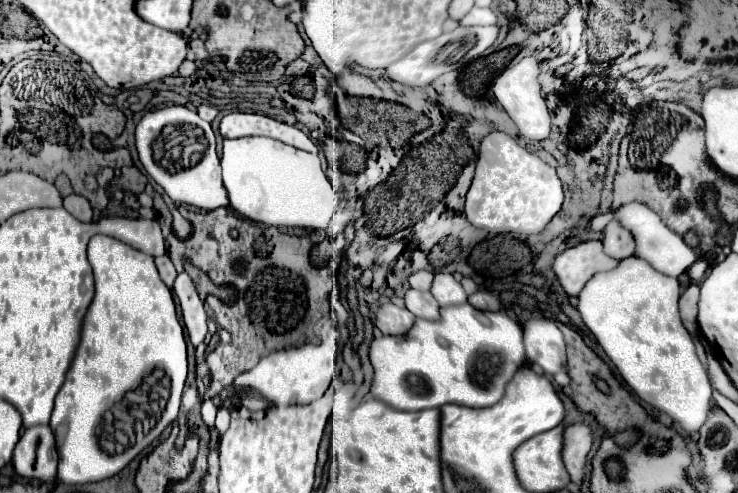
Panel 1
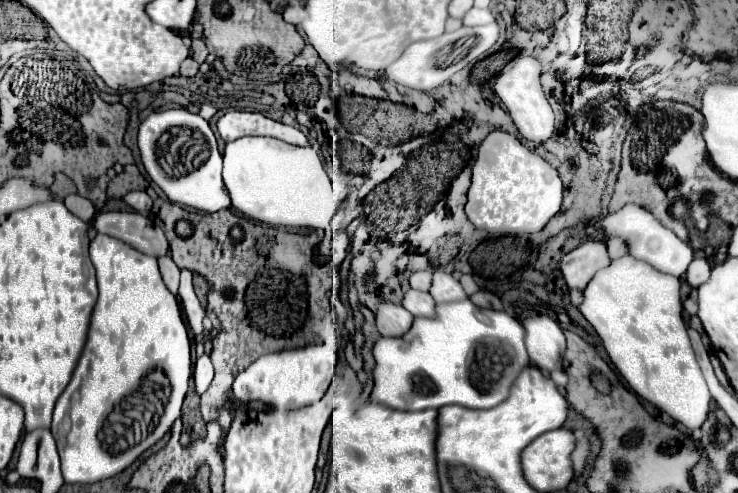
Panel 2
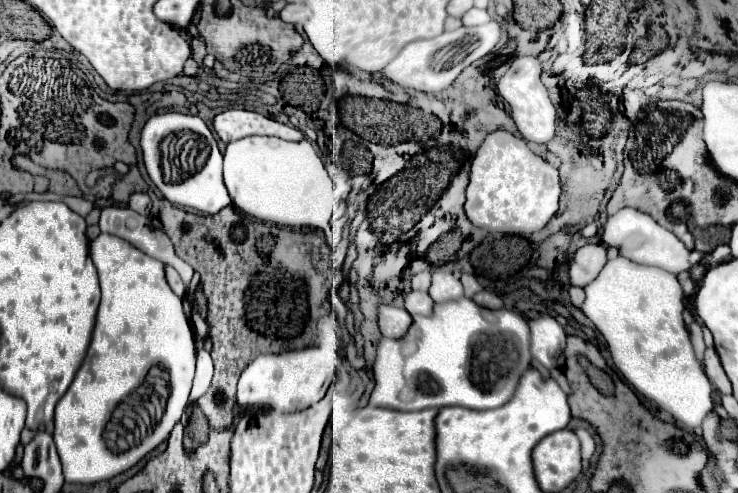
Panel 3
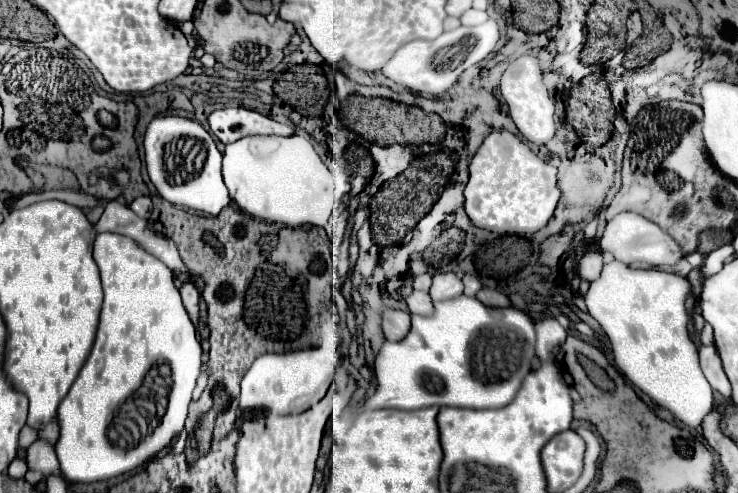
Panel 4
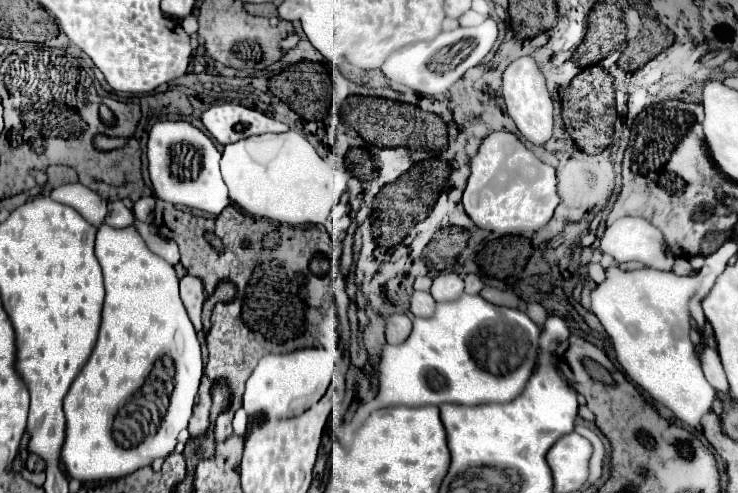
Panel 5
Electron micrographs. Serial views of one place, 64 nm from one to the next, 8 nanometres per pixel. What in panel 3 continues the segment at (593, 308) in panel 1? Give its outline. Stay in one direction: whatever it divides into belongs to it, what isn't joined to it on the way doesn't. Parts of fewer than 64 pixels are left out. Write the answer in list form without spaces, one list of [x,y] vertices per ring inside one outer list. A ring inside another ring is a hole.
[[[618,256],[610,260],[596,276],[596,280],[592,280],[584,290],[586,290],[586,300],[582,312],[594,322],[598,332],[604,336],[612,362],[620,370],[624,380],[644,398],[656,402],[658,408],[670,412],[674,420],[680,422],[686,430],[698,428],[704,416],[714,408],[714,404],[712,404],[712,390],[708,378],[694,356],[688,330],[682,320],[684,292],[678,278],[660,268],[636,264],[624,256]]]

